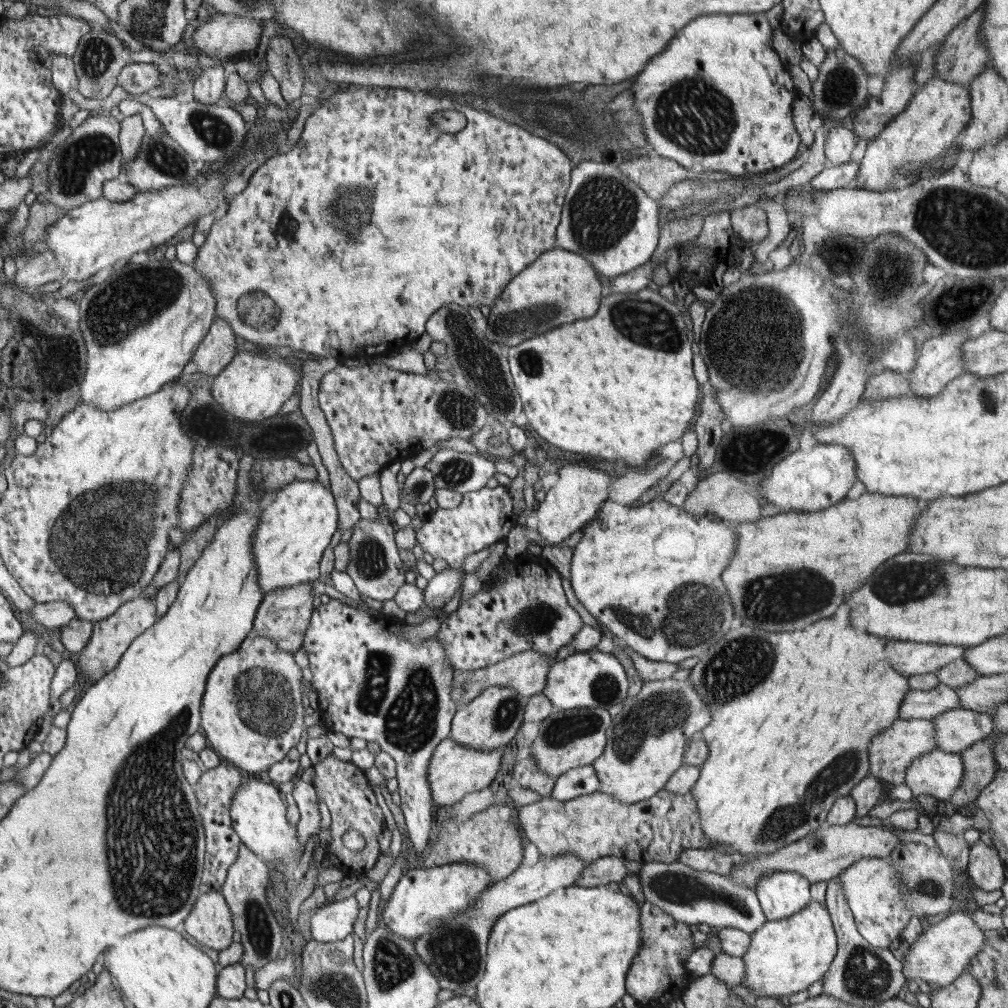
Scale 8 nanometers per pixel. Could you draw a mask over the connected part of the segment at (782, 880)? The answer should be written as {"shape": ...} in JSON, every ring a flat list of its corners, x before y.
{"shape":[[796,871,763,874,755,884,762,910,768,921,786,919,804,910,809,902,811,882]]}

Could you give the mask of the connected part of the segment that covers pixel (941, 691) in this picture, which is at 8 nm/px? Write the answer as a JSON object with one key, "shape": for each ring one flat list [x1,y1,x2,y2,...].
{"shape":[[942,683,932,690,909,690,901,704,899,718,932,721,943,712,960,708,959,700,958,691]]}

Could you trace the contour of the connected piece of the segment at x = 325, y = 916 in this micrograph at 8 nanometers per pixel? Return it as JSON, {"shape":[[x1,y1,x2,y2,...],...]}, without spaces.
{"shape":[[352,895,316,909,310,921,312,940,318,942,344,940,353,932,352,925,360,908,356,895]]}

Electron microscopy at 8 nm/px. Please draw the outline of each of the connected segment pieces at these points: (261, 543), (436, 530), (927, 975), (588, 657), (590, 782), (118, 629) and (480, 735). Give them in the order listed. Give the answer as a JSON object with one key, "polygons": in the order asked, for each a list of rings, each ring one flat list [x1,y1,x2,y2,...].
{"polygons":[[[318,479,290,483,277,491,276,500,261,510,261,523,254,531,253,553,259,572,259,585,264,594,280,587,291,587,320,574,320,563,338,529,338,510,331,490]],[[500,485,497,488,485,487,482,491,466,493,456,508,438,507,433,511,422,526,415,530,417,552,428,552,434,558,444,558,449,566,460,569,467,556,505,539,515,525,517,516,514,514,512,494,508,488]],[[967,910,954,911,936,924,930,925,922,935,910,945,902,963,902,974,906,982,920,978,934,986,946,987,958,979,972,958,975,958,984,945,982,928,972,919]],[[598,650,575,652,565,659,555,662,549,668,547,685,542,694,556,707,556,710,574,708,605,709,614,704,624,704,628,698,629,680,624,665,612,653]],[[592,765,571,768,555,780,550,796,554,800,572,800,599,790,600,779]],[[139,597,118,608,112,616,94,622,92,636,84,650,79,653,78,672,87,677,88,684,92,684,100,680,104,675,108,675,121,662,123,655,129,650,130,643,133,643,137,636,148,631,157,622,157,619,155,600]],[[490,687,471,700,465,708,457,711,453,718,450,740,462,744,464,748,481,751,503,749,514,738,523,723,526,704,529,697,521,695,512,687]]]}

